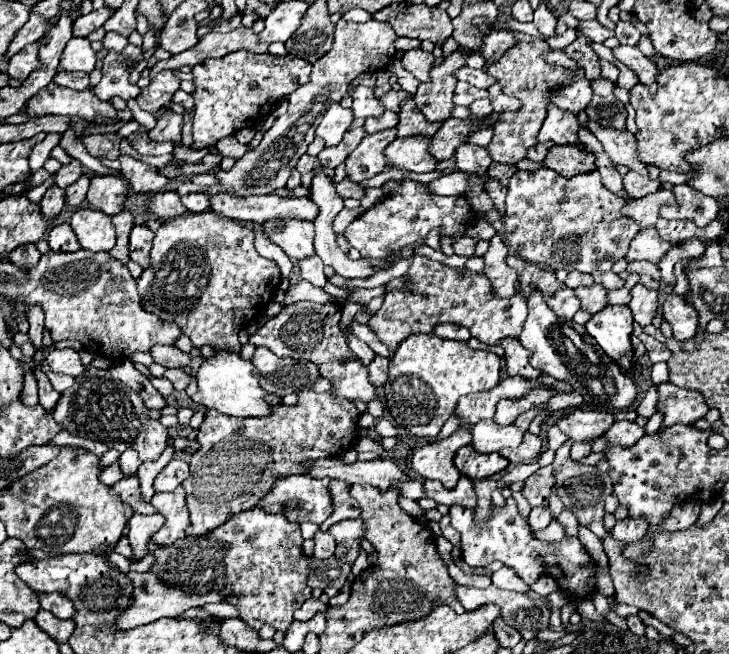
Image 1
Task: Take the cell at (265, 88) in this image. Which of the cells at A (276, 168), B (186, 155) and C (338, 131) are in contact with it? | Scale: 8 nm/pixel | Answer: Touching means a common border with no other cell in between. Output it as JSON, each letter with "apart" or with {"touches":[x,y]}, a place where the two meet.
{"A":{"touches":[305,83]},"B":{"touches":[198,149]},"C":"apart"}

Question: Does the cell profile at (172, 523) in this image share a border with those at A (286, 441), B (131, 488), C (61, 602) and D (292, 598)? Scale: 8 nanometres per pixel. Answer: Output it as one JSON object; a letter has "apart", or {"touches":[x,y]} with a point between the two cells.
{"A":{"touches":[187,508]},"B":{"touches":[153,506]},"C":"apart","D":{"touches":[174,543]}}

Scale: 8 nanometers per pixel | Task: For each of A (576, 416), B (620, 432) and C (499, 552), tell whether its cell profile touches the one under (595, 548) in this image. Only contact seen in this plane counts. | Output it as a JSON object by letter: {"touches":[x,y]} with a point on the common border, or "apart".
{"A":"apart","B":"apart","C":{"touches":[586,550]}}

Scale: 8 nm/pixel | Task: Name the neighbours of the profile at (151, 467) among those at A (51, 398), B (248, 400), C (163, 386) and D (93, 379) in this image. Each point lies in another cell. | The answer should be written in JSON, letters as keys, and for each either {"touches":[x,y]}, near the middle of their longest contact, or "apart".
{"A":"apart","B":"apart","C":"apart","D":{"touches":[160,454]}}

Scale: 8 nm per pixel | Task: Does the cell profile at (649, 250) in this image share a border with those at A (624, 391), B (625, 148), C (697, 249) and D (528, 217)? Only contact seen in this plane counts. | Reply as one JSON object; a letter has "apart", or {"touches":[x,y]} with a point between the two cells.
{"A":"apart","B":"apart","C":{"touches":[664,254]},"D":{"touches":[630,242]}}

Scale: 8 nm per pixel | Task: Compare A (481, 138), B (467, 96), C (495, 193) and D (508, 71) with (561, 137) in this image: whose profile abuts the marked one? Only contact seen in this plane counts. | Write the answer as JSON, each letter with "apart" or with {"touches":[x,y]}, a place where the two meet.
{"A":"apart","B":"apart","C":"apart","D":{"touches":[542,122]}}

